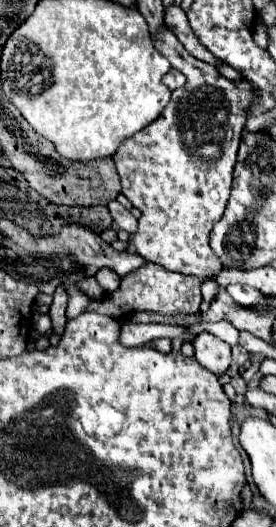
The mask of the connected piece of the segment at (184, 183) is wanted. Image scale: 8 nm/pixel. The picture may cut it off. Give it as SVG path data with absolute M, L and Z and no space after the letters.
M159 26L157 32L151 34L151 40L155 48L169 58L171 66L187 76L187 84L171 94L169 104L155 122L145 126L135 136L127 138L113 156L117 172L121 176L125 198L141 210L139 228L131 236L131 242L135 244L137 252L149 262L205 280L203 274L215 274L215 270L219 270L221 266L219 258L209 248L209 232L213 224L223 216L223 210L227 206L231 172L237 162L237 148L243 132L245 114L247 106L251 106L253 102L251 84L243 80L231 82L223 78L215 70L215 66L191 56L167 26Z

